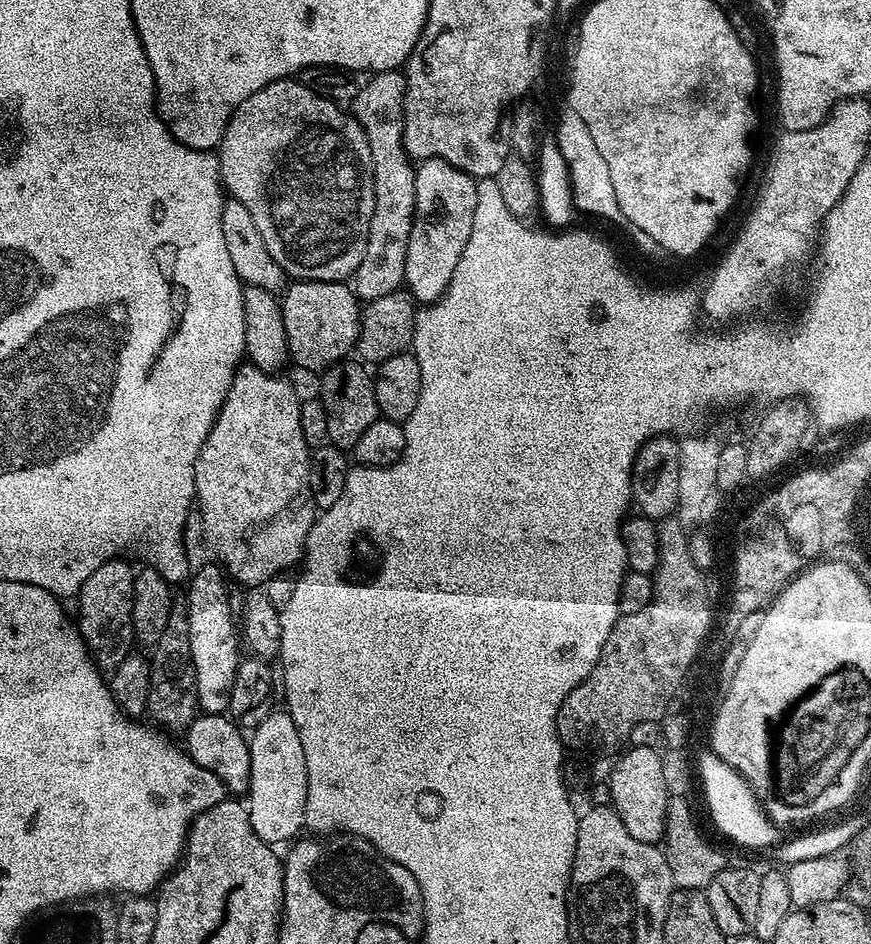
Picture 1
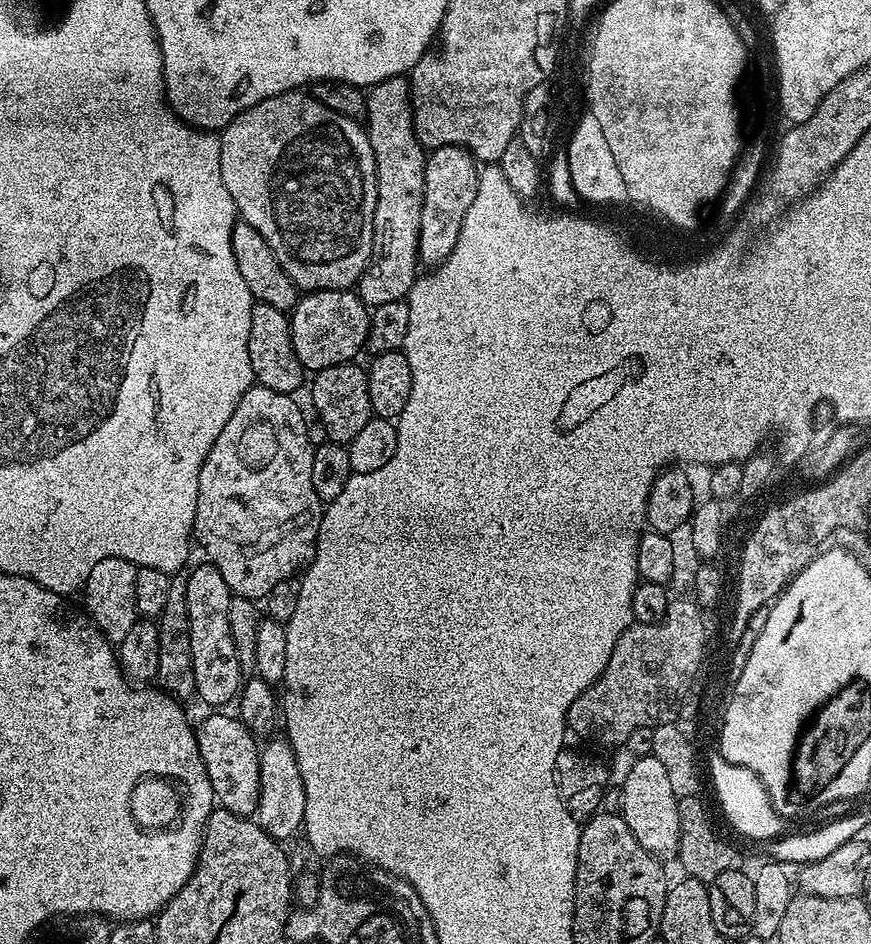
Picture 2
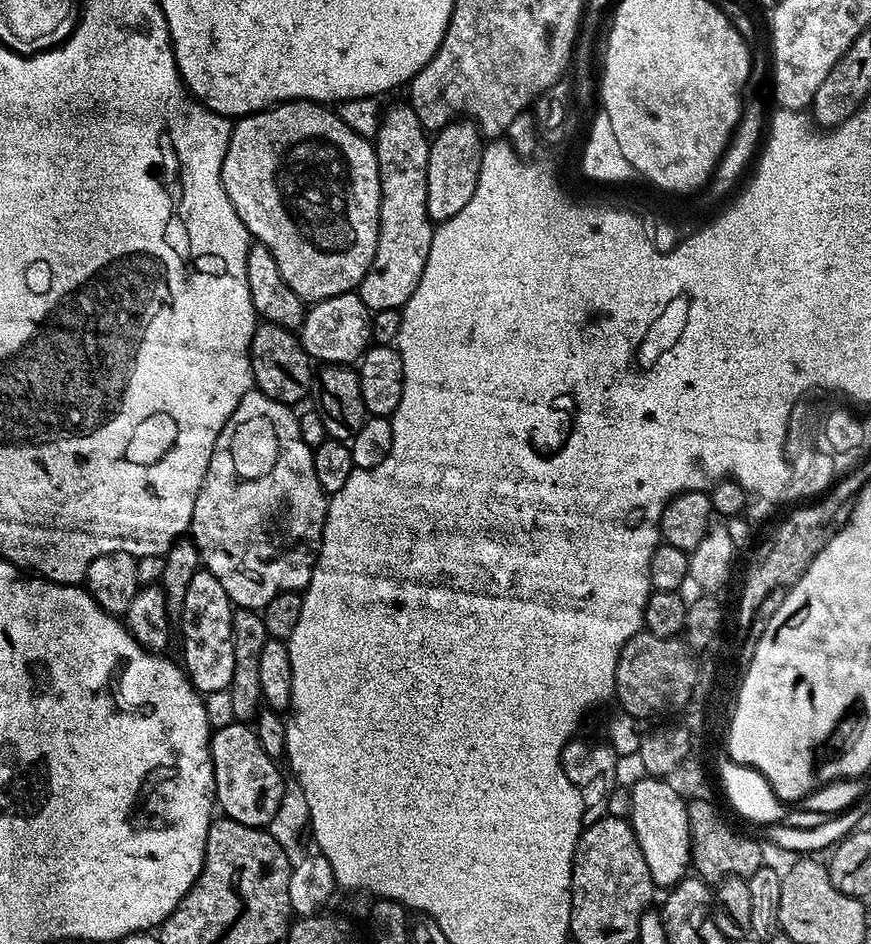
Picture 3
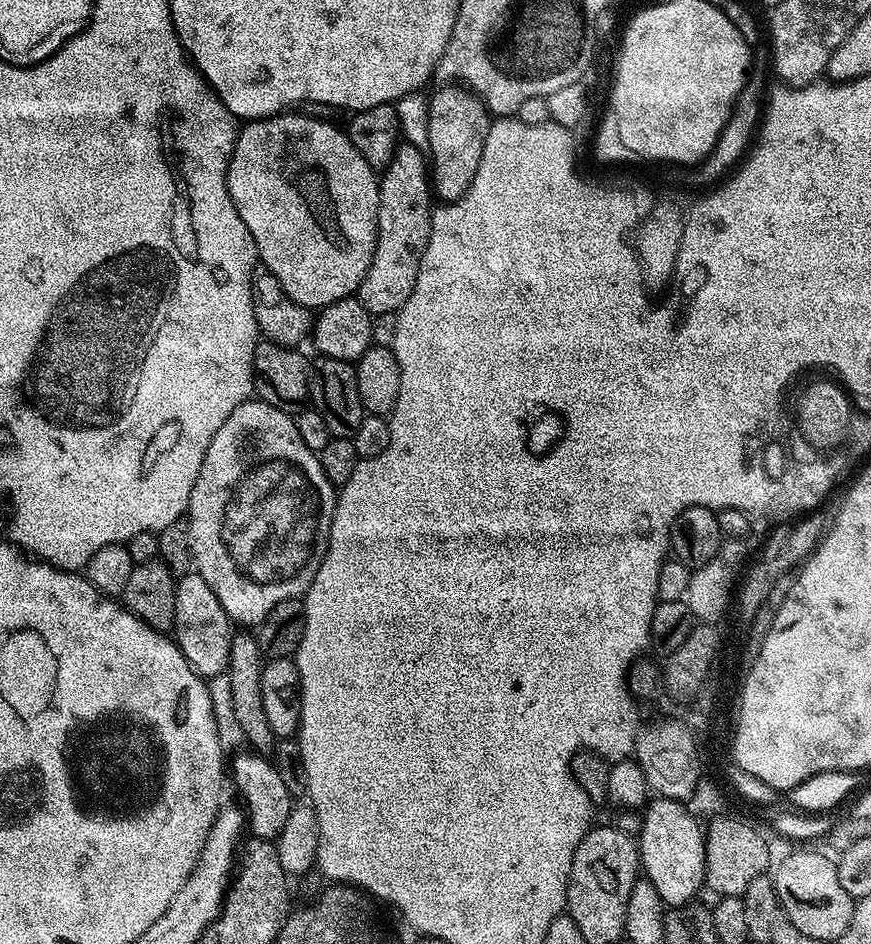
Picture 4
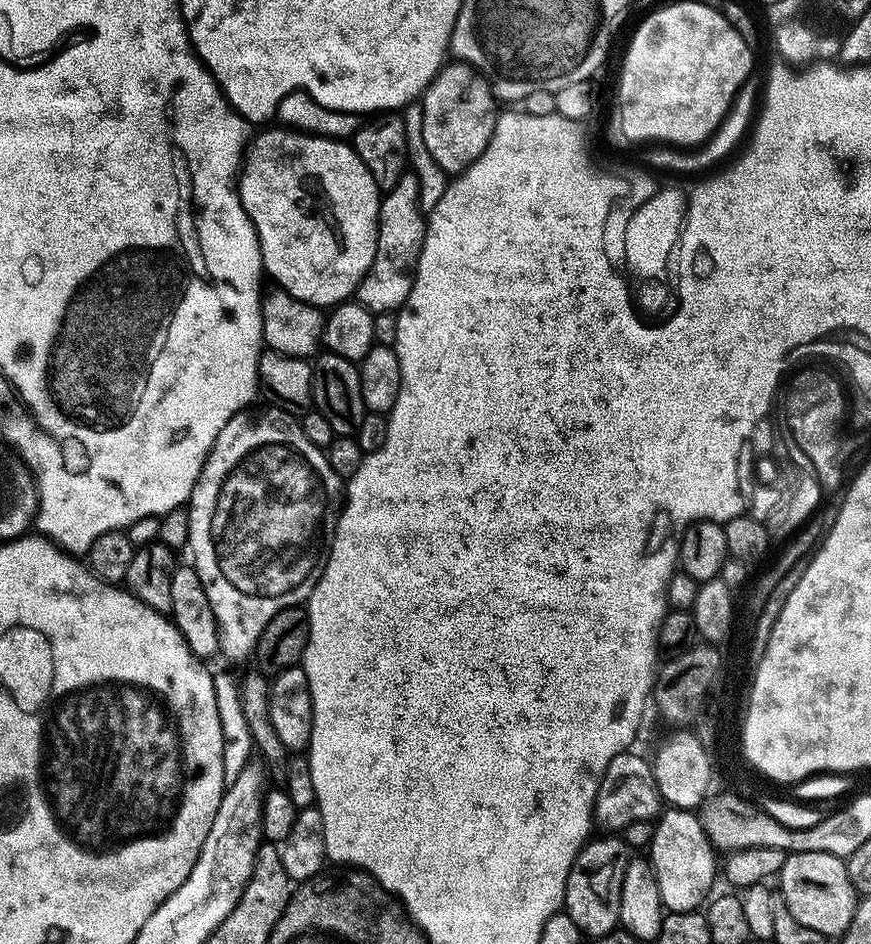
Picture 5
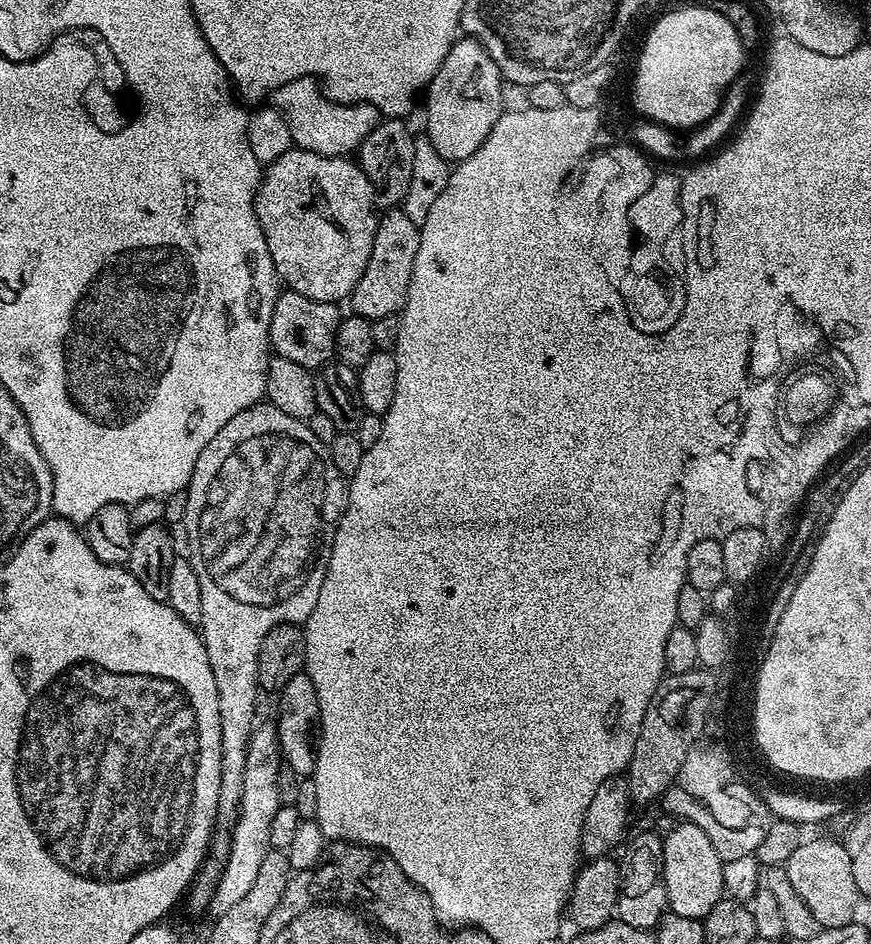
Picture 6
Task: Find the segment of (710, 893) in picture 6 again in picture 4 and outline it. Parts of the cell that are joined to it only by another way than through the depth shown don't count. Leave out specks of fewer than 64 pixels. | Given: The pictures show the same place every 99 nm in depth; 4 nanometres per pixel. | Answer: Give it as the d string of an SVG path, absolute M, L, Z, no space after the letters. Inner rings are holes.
M653 799L643 809L642 815L638 847L643 875L654 886L654 890L658 890L665 905L679 906L689 903L695 897L692 895L699 888L705 887L705 829L699 824L700 820L679 800Z

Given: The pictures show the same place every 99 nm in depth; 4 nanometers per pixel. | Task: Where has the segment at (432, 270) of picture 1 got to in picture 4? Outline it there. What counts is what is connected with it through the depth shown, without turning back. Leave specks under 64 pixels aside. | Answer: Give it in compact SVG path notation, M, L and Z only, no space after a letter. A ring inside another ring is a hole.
M440 86L428 108L428 148L430 157L430 184L441 201L451 202L462 198L478 174L486 134L493 117L480 97L463 86Z

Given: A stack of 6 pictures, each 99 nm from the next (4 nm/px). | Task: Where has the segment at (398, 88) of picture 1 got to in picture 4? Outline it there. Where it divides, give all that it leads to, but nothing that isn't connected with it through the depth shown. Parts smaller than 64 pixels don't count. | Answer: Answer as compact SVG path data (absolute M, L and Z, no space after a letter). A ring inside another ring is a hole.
M397 143L394 158L390 158L390 162L382 170L382 175L379 177L376 249L374 250L374 258L370 262L370 270L366 270L366 278L362 278L360 289L355 294L355 299L359 300L371 316L397 313L406 302L406 298L410 298L410 294L414 290L414 282L418 282L420 260L426 254L426 246L432 233L434 192L430 187L430 164L421 149L420 153L414 145L404 143Z

